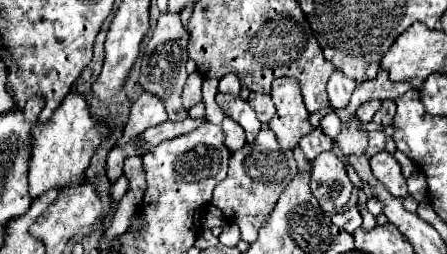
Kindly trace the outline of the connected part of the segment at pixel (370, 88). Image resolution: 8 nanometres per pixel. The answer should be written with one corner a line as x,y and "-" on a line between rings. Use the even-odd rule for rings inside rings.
380,71
374,79
360,83
354,89
348,106
344,109
335,110
335,112
342,123
347,123
350,121
350,117
355,115
358,105
362,105
364,101
370,101
370,99
396,99
398,95
402,95
404,91
411,88
411,85
406,81
391,82
388,79
388,71

